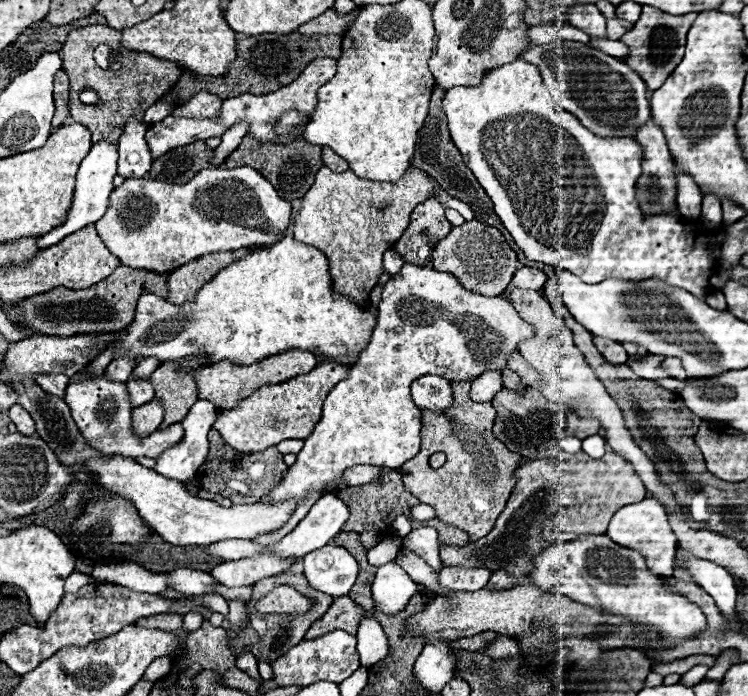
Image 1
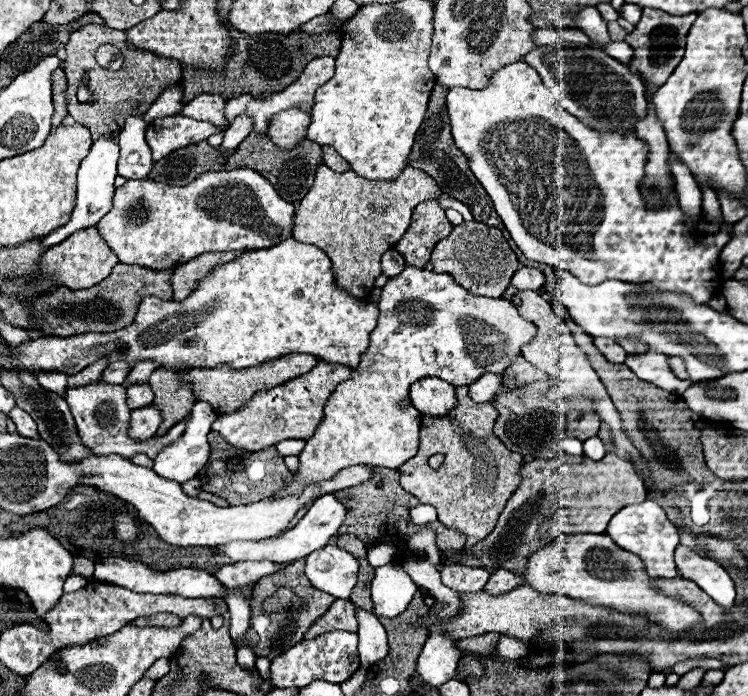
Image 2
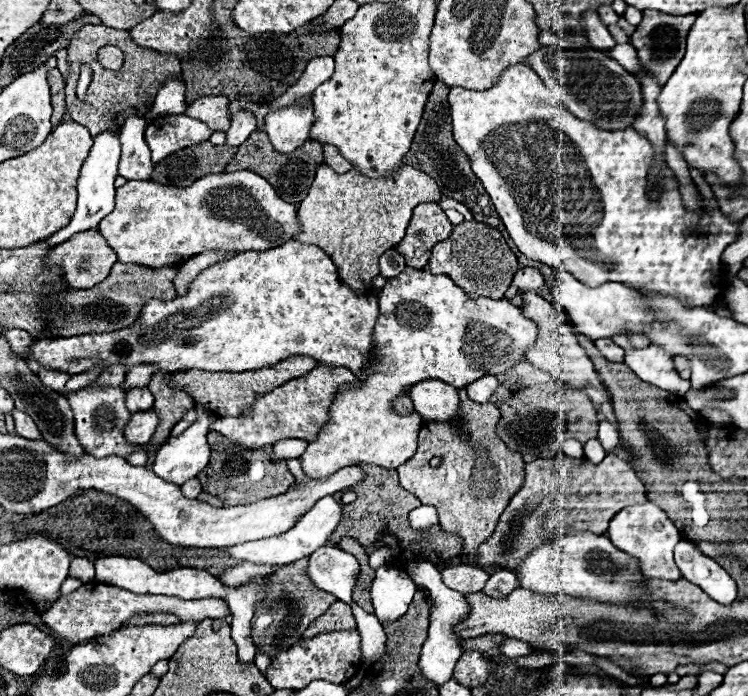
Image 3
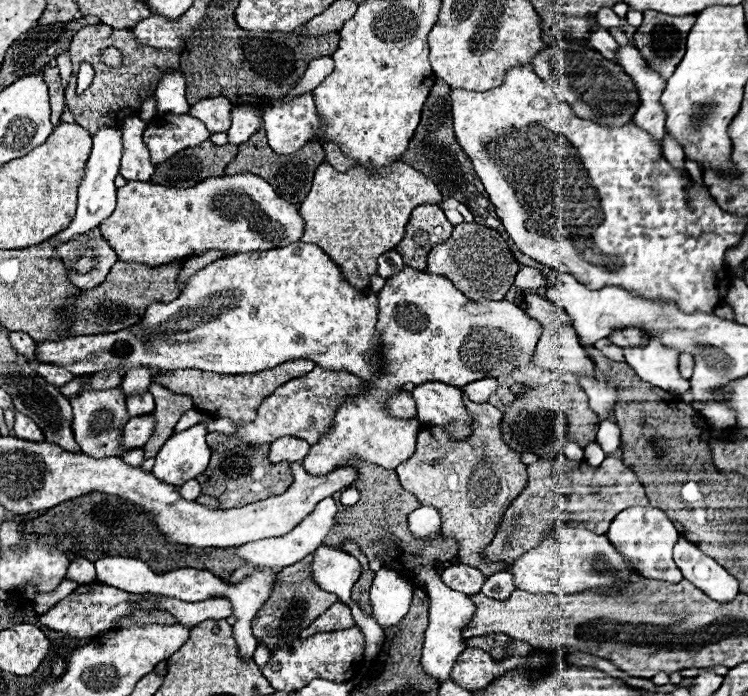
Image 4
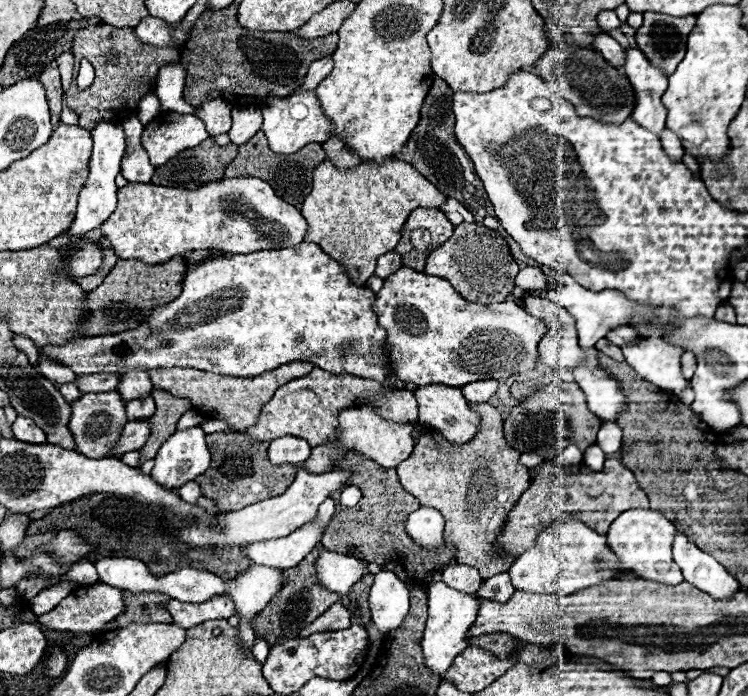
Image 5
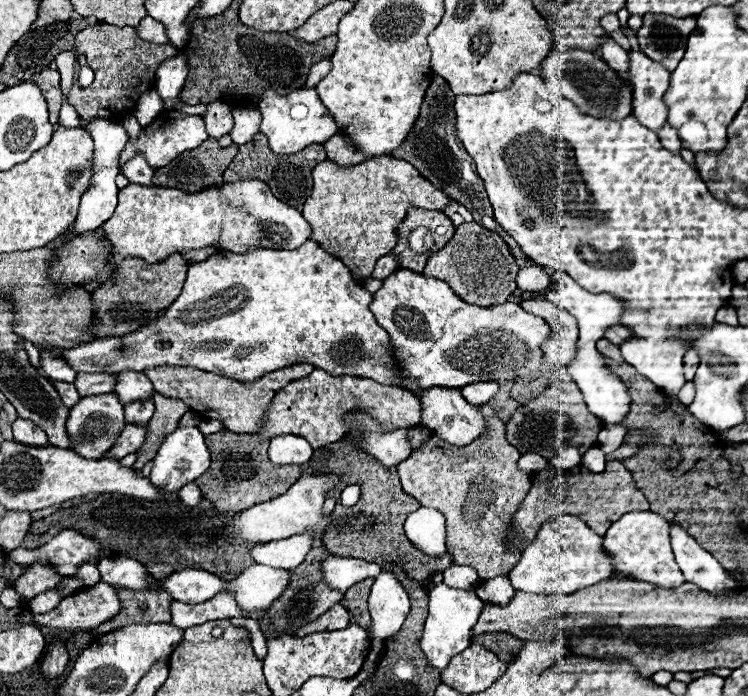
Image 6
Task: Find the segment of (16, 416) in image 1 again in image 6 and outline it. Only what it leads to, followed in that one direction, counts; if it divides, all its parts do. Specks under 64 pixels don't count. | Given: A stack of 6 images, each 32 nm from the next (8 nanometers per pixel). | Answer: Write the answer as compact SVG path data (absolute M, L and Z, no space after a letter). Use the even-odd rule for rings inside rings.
M18 418L14 424L14 442L20 442L20 444L26 444L26 446L50 446L44 430L40 430L34 422L28 422L28 420L22 420Z

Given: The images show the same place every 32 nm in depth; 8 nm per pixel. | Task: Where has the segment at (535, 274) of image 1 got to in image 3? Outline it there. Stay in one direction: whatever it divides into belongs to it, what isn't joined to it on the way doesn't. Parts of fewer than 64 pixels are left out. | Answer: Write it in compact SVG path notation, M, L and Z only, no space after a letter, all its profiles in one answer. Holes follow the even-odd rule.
M522 266L522 268L516 272L512 284L514 284L518 290L522 290L522 292L530 292L530 290L538 290L538 288L544 286L544 276L542 276L536 268Z

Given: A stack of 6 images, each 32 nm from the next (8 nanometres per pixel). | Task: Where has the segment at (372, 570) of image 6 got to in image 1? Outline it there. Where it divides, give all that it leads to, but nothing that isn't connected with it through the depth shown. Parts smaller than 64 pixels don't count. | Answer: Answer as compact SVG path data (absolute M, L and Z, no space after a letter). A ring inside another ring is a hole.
M324 546L304 558L304 574L312 588L334 598L348 596L358 576L358 562L340 546Z

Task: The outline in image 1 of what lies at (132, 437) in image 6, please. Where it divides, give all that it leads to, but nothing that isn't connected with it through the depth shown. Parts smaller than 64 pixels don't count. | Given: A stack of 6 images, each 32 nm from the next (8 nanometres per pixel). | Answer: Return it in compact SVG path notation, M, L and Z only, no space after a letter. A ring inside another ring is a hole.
M152 400L140 408L134 408L132 410L132 428L134 428L134 434L144 438L152 432L158 430L158 426L162 424L162 418L164 418L164 410L160 406L158 400Z

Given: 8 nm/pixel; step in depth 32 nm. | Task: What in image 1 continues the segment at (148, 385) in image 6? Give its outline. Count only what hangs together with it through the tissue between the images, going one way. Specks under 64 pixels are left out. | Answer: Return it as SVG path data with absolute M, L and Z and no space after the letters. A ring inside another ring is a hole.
M148 358L148 360L140 360L132 372L130 378L148 378L156 368L160 366L160 362L156 362L154 358Z

